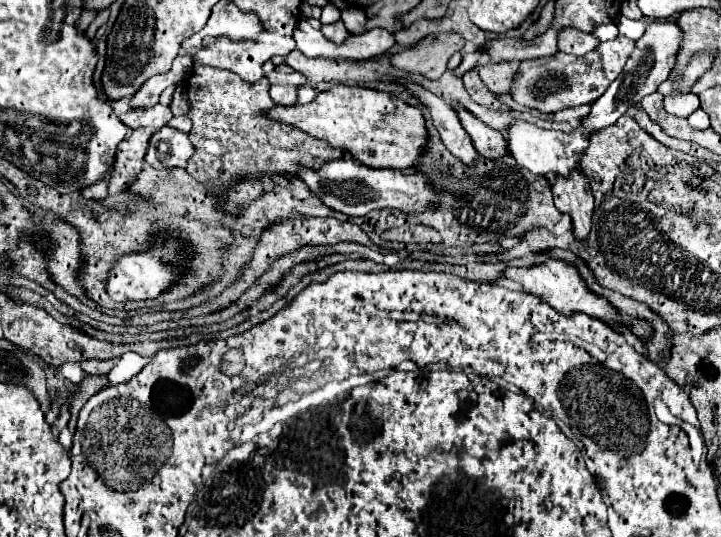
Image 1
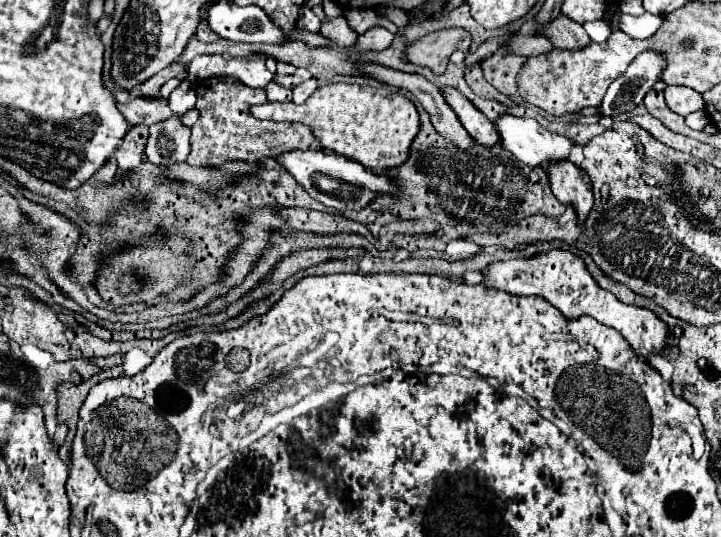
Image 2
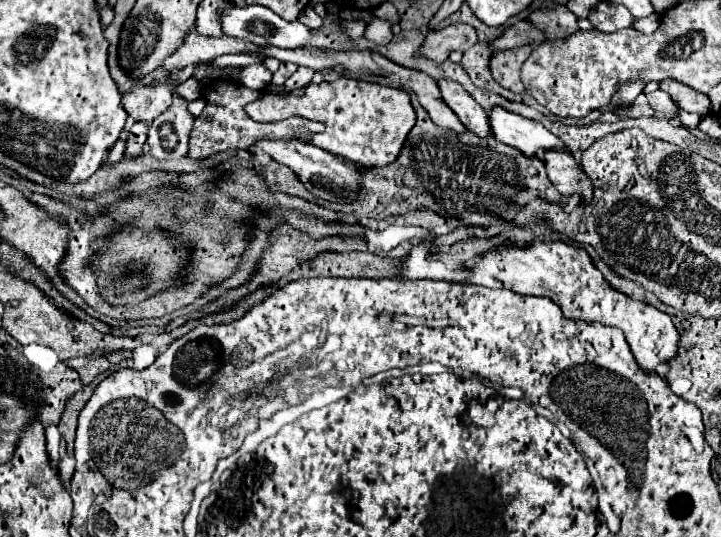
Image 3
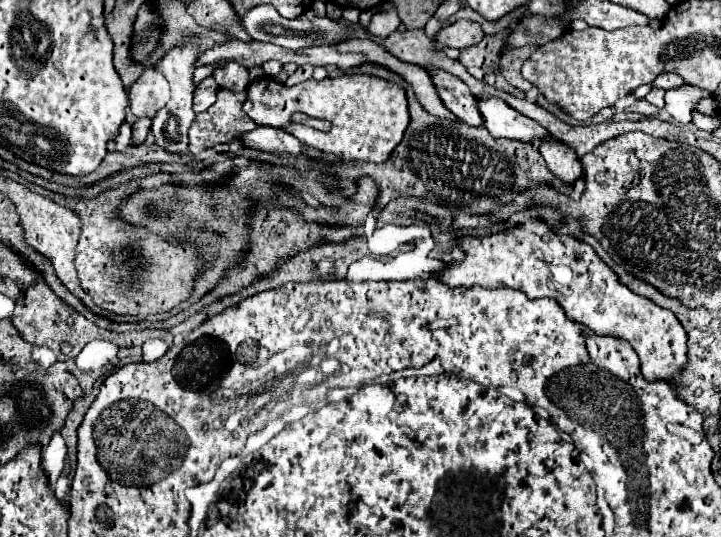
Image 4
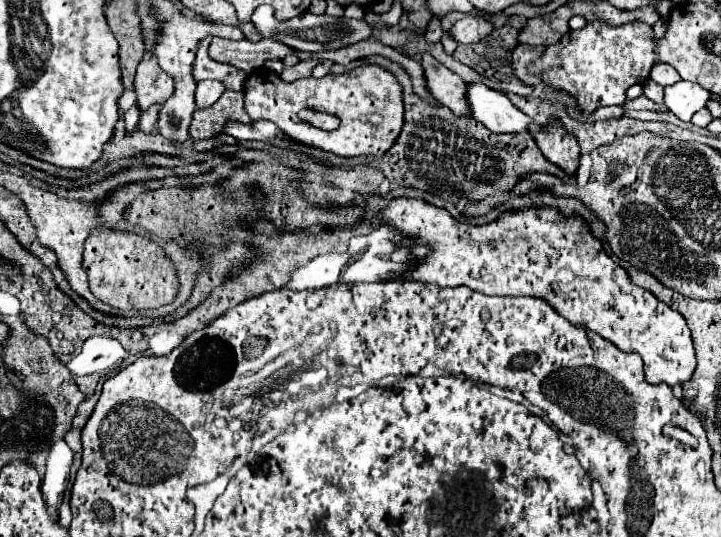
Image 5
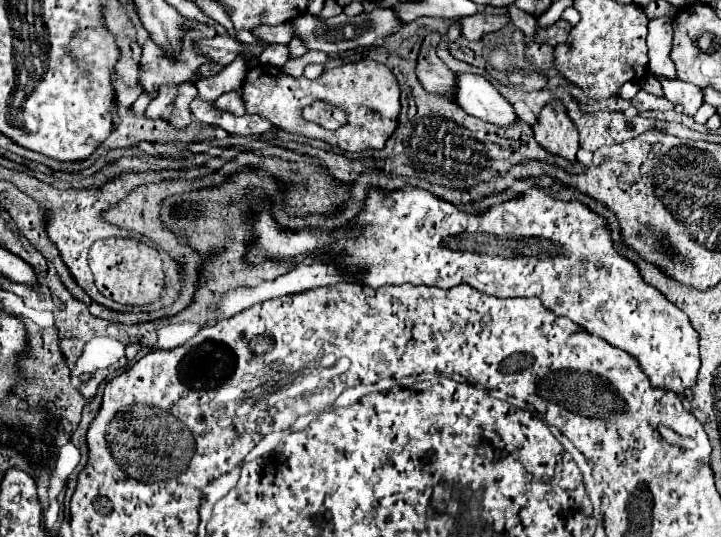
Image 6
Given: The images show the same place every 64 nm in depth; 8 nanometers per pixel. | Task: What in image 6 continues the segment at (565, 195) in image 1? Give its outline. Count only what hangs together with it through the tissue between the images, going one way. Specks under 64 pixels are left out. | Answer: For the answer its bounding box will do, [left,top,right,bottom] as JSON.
[534,100,578,164]

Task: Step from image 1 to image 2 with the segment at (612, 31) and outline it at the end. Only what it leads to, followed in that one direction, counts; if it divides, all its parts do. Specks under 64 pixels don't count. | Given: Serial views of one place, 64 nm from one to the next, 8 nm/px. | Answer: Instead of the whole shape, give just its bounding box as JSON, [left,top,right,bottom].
[584,20,612,42]

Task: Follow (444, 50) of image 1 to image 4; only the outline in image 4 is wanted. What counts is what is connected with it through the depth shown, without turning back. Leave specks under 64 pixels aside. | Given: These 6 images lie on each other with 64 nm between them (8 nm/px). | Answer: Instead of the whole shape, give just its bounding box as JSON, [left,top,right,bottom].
[434,20,484,50]

